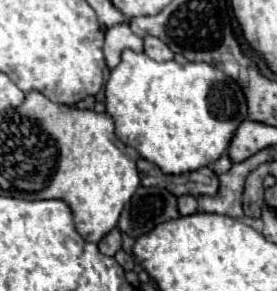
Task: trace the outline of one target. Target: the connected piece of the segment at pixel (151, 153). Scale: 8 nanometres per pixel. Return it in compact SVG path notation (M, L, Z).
M125 49L121 53L121 61L119 65L109 73L109 79L107 79L107 85L105 85L105 111L113 117L113 123L115 123L115 135L125 143L125 145L131 145L143 159L155 163L163 173L169 173L169 175L181 175L181 173L189 173L189 171L197 171L201 167L211 167L227 149L235 129L239 127L239 121L243 121L247 117L247 101L243 97L243 91L239 89L239 85L235 85L235 81L231 81L225 73L219 73L219 69L215 69L213 65L207 65L207 63L185 63L185 65L179 65L175 61L153 61L151 57L147 57L145 53L135 53L131 49Z

